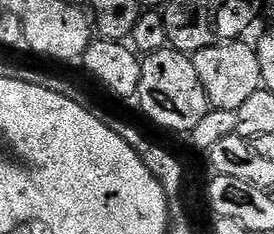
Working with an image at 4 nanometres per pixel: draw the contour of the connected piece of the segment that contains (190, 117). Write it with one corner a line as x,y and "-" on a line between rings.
163,49
143,56
140,68
140,107
160,127
168,131
190,133
210,109
206,89
198,81
198,69
194,69
192,55
175,49

